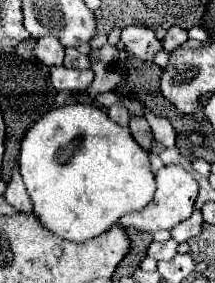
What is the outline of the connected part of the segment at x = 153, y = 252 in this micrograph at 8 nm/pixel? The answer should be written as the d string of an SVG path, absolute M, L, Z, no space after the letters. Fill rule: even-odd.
M168 239L168 241L162 241L162 243L152 241L150 247L148 247L148 257L156 259L156 261L172 259L176 255L176 247L178 247L178 243L174 239Z

